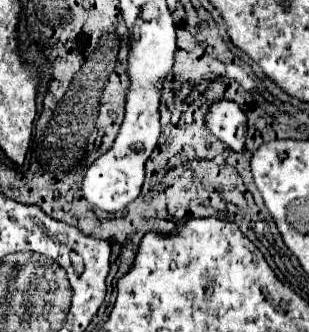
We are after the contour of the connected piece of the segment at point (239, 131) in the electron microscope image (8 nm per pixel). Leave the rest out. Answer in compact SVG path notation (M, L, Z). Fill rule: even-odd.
M230 99L212 101L204 113L204 125L210 135L220 139L231 150L244 152L248 119L238 103Z

